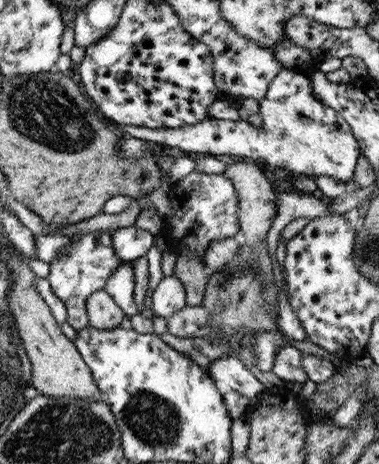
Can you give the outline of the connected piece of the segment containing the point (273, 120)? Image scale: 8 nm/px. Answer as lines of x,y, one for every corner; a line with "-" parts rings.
284,69
277,72
268,83
264,97
258,101
258,110
259,116
262,117
260,126
242,120
207,118
182,128
149,129
118,125
109,119
103,117
101,119
121,136
179,148
185,155
220,154
220,156
252,158
280,171
291,172
295,177
330,176
340,180
346,188
354,186
352,174
361,154
360,148
346,121
340,118
332,107
321,103
312,95
310,76

